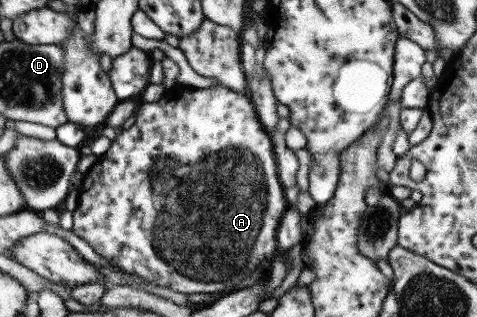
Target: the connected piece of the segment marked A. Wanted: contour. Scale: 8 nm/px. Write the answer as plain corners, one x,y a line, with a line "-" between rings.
177,83
165,90
156,102
142,103
137,111
136,121
128,130
122,130
112,141
110,148
97,162
84,173
80,186
79,202
73,212
72,232
88,242
93,251
102,256
110,265
143,277
156,286
167,287
172,291
190,293
217,293
230,291
233,285
246,279
260,264
269,264
277,251
277,231
284,212
291,206
286,200
285,188
277,172
277,157
273,141
265,127
258,120
254,105
248,93
232,91
222,85
206,89
187,87

